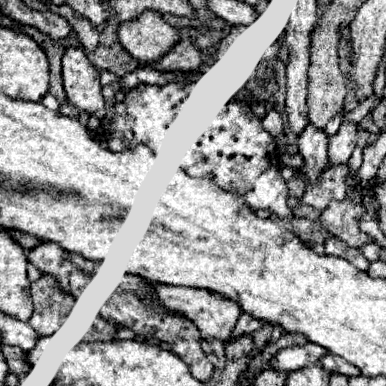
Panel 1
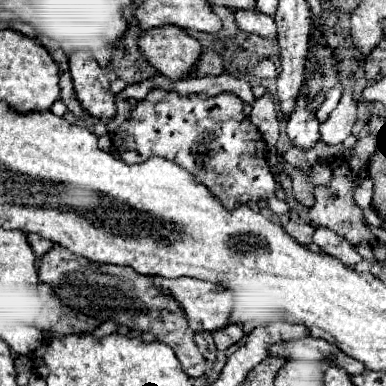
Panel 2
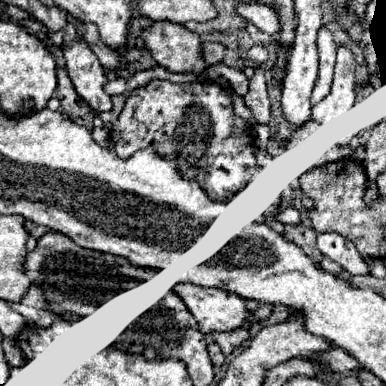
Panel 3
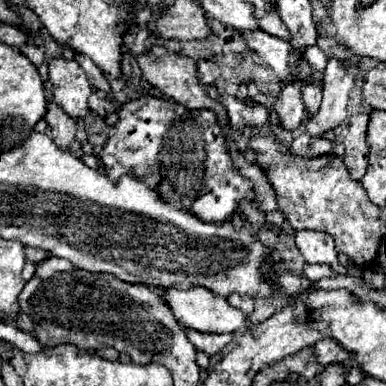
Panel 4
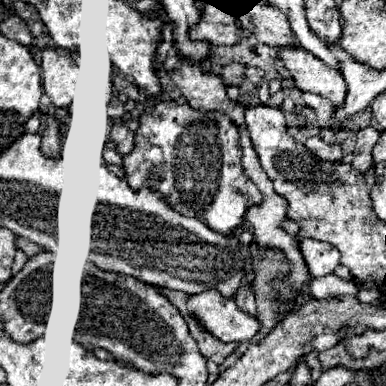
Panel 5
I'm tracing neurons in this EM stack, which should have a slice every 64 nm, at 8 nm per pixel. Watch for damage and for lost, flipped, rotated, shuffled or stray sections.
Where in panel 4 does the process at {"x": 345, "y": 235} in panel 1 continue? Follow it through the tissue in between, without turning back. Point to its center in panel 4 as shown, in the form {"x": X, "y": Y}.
{"x": 316, "y": 194}

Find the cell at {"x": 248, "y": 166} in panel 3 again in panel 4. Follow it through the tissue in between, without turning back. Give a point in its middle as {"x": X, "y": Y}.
{"x": 182, "y": 152}

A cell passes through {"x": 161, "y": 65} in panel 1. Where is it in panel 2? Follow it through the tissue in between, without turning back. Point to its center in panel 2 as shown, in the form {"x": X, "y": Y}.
{"x": 211, "y": 64}

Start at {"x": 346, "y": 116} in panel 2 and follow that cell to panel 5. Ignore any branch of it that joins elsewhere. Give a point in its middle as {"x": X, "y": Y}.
{"x": 366, "y": 86}

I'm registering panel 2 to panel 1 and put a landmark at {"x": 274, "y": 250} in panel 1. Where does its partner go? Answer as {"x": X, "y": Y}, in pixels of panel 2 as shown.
{"x": 265, "y": 245}

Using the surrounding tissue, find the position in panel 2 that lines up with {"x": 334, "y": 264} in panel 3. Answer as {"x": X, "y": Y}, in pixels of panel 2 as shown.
{"x": 328, "y": 255}

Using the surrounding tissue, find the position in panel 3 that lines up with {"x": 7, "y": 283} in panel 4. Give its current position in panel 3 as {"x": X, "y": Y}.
{"x": 10, "y": 254}

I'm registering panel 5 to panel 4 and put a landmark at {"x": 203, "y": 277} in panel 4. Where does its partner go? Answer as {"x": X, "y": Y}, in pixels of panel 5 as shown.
{"x": 212, "y": 285}

